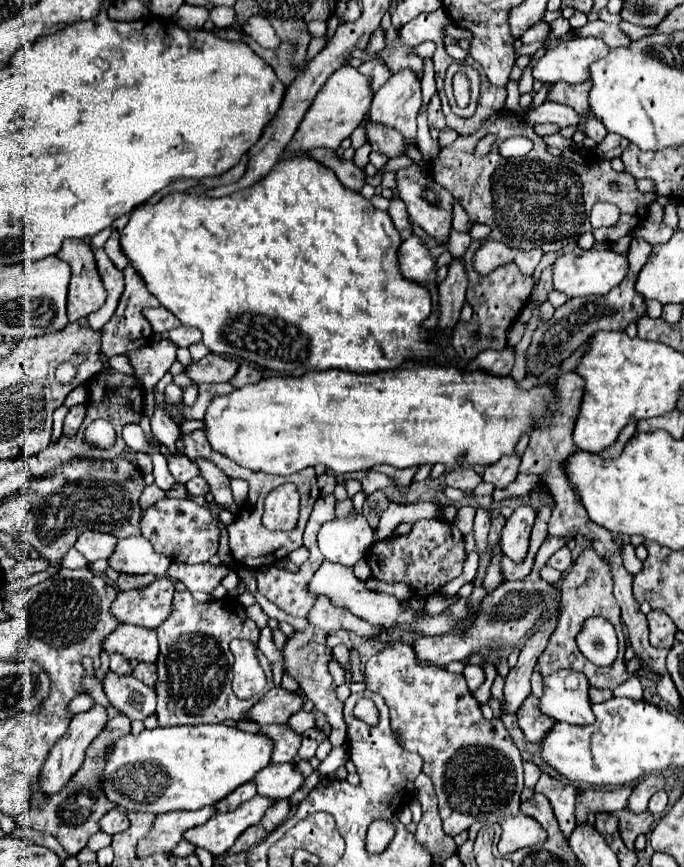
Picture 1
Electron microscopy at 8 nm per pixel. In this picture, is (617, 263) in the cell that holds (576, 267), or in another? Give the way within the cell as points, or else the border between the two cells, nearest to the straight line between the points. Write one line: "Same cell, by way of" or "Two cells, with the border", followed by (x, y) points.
Same cell, by way of (582, 270)

